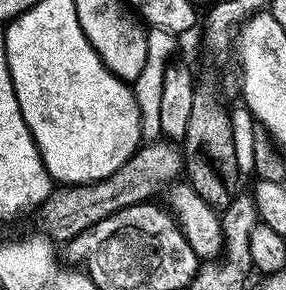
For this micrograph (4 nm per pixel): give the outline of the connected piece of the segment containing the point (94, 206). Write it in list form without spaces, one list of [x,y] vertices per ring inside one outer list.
[[[158,138],[145,142],[133,153],[133,157],[115,174],[92,184],[66,184],[54,187],[48,198],[36,209],[37,224],[40,235],[49,237],[54,242],[74,240],[83,230],[95,226],[95,222],[103,222],[111,214],[123,210],[127,206],[144,204],[164,193],[169,185],[178,183],[183,176],[183,153],[176,143],[166,142]]]

